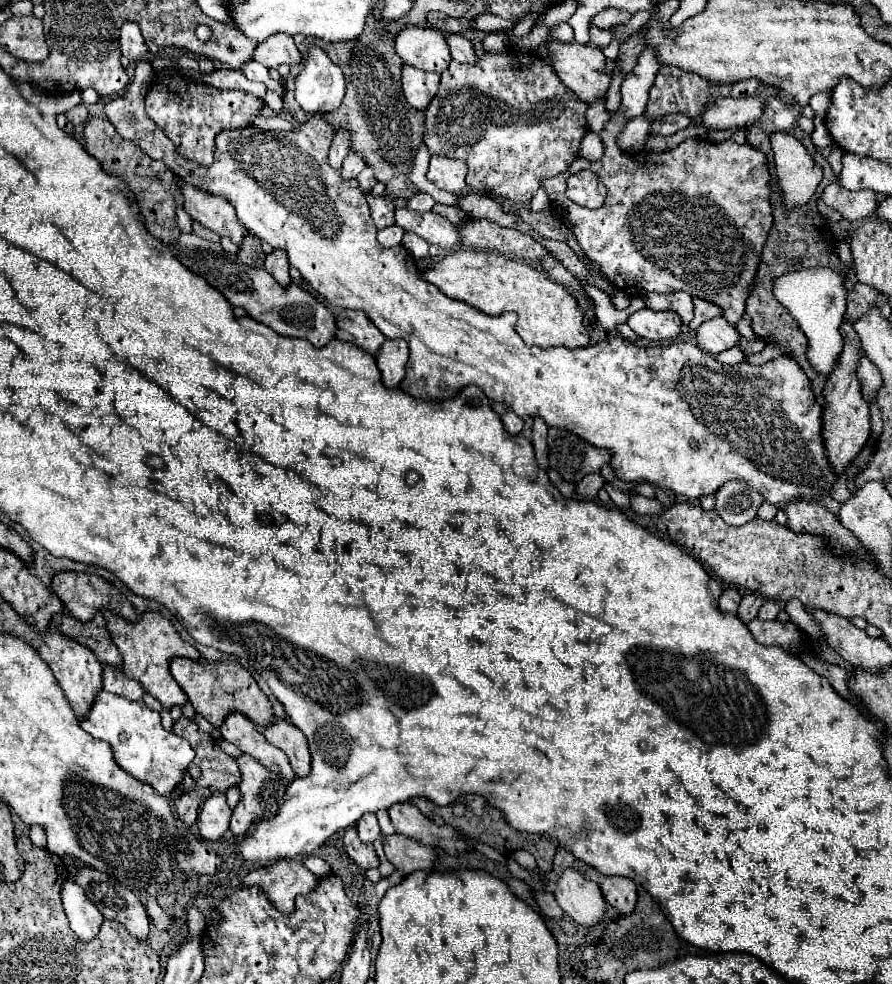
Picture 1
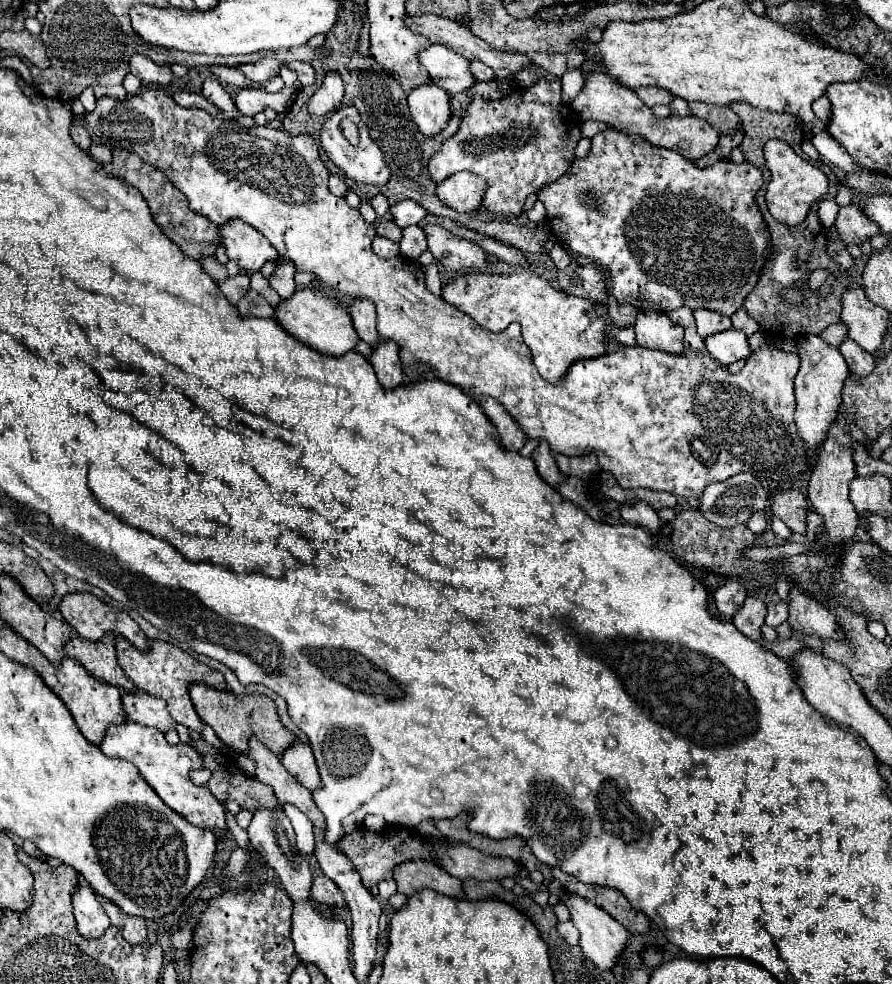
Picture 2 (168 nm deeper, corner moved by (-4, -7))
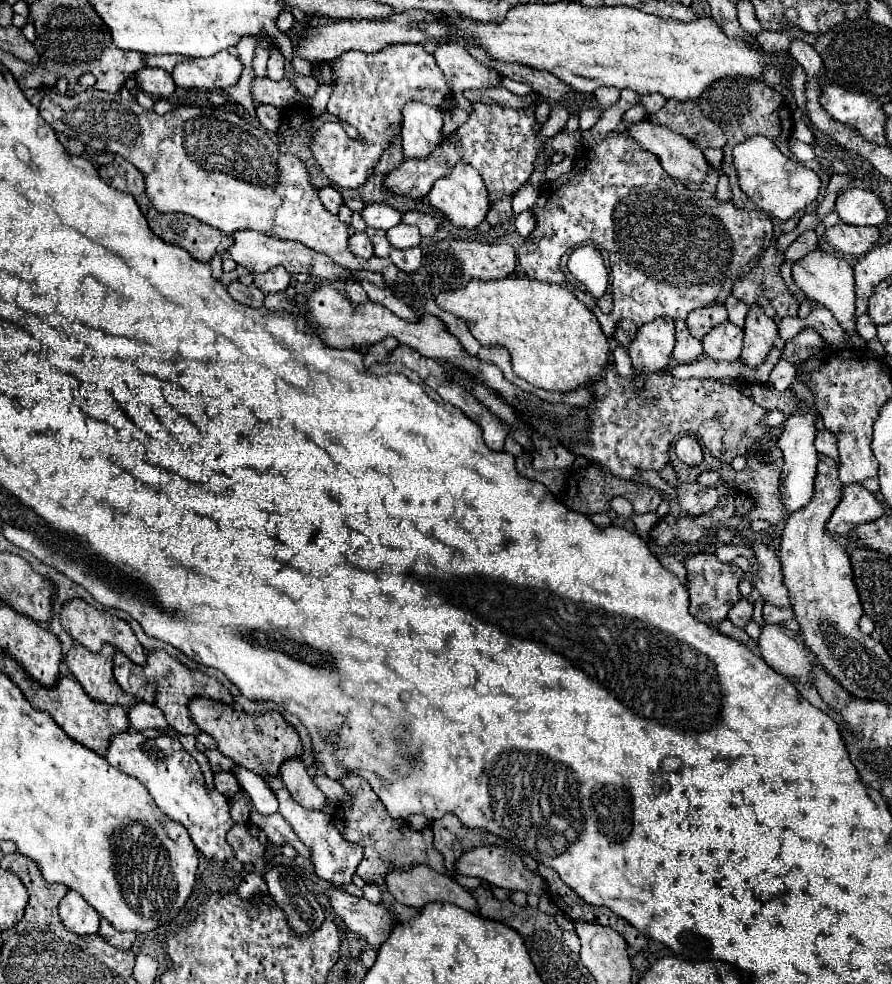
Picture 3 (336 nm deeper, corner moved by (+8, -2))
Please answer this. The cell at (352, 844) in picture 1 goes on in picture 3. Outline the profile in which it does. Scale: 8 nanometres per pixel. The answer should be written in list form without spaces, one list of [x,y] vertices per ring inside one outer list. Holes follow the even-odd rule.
[[[348,773],[346,777],[340,779],[340,783],[348,789],[348,793],[354,797],[354,805],[352,807],[338,807],[334,813],[334,825],[338,827],[338,831],[342,833],[342,837],[350,843],[356,843],[364,849],[364,859],[360,861],[356,875],[362,877],[366,883],[384,883],[384,877],[390,869],[408,869],[416,863],[426,863],[432,869],[436,869],[438,873],[446,873],[446,865],[444,859],[440,855],[440,851],[434,847],[432,839],[432,829],[426,827],[424,831],[412,831],[408,825],[402,823],[402,827],[388,815],[386,807],[382,805],[382,821],[380,821],[380,811],[378,811],[378,803],[382,803],[378,799],[378,795],[372,791],[370,783],[366,783],[366,779]]]

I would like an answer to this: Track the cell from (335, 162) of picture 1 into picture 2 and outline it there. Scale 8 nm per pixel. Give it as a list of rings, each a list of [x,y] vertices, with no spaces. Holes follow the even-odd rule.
[[[330,176],[328,190],[330,190],[334,196],[338,196],[338,198],[344,198],[344,196],[346,196],[346,184],[344,184],[344,180],[338,178],[338,176]]]

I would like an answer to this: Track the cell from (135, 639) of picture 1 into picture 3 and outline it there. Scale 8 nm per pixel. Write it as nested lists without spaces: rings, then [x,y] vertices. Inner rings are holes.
[[[116,649],[116,653],[114,653],[114,677],[116,677],[118,685],[126,693],[134,695],[138,701],[146,701],[146,703],[152,703],[152,705],[160,707],[162,713],[166,715],[168,725],[174,727],[180,735],[198,735],[200,733],[198,725],[192,723],[192,719],[188,715],[188,709],[186,709],[186,705],[192,697],[202,695],[202,697],[216,699],[216,701],[232,705],[232,695],[224,685],[220,685],[214,677],[210,677],[202,671],[188,669],[184,663],[180,663],[172,655],[168,655],[164,649],[150,651],[148,659],[146,659],[146,665],[132,663],[122,651]]]

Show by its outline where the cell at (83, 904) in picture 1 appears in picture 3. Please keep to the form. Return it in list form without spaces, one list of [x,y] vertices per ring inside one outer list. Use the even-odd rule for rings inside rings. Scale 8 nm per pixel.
[[[68,891],[68,895],[60,901],[58,911],[60,911],[60,921],[68,931],[78,935],[90,935],[98,931],[100,915],[76,891]]]

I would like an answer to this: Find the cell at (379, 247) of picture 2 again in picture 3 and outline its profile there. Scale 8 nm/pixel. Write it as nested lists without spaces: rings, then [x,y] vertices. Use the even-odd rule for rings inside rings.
[[[354,233],[350,237],[350,249],[352,249],[352,253],[356,253],[362,259],[370,259],[374,255],[374,247],[364,233]]]

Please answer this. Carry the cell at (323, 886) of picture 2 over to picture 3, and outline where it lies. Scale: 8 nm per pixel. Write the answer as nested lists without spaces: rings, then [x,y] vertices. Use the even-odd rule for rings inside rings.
[[[328,887],[326,897],[332,903],[334,913],[370,945],[380,945],[392,931],[394,921],[382,905],[374,905],[366,899],[358,899],[342,887]]]

